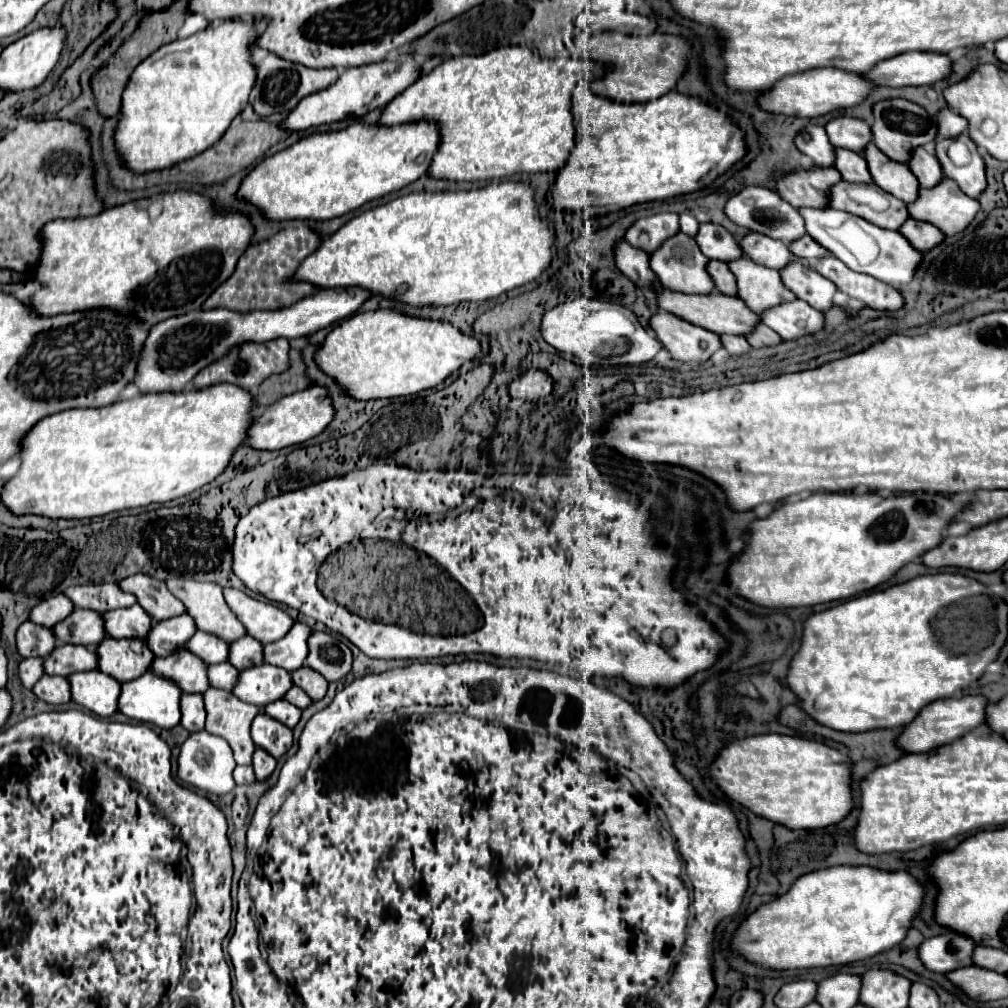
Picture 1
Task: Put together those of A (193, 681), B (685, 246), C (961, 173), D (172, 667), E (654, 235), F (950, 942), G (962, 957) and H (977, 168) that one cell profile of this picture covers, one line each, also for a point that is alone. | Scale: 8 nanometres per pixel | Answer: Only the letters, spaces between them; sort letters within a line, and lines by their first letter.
A D
B
C H
E
F G

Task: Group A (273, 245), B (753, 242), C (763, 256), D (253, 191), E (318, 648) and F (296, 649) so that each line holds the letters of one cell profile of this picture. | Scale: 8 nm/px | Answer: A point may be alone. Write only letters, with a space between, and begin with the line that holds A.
A
B C
D
E
F

